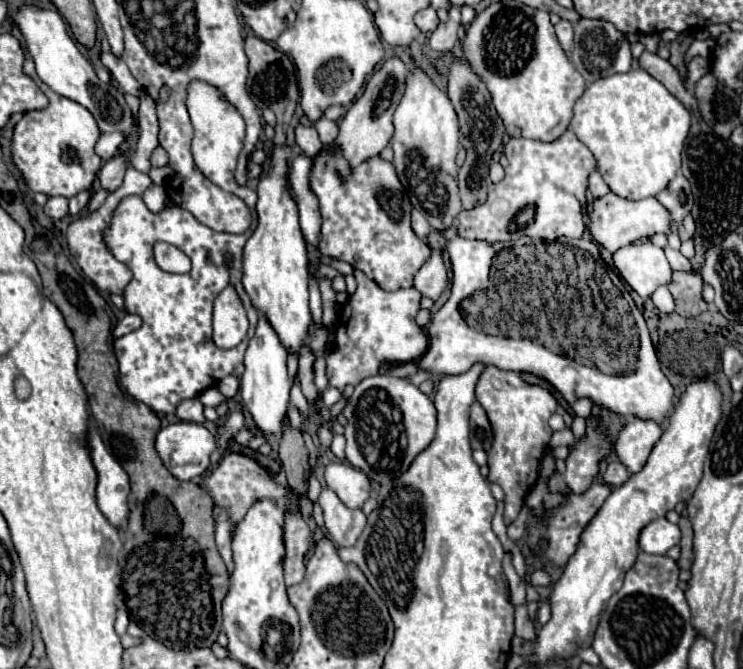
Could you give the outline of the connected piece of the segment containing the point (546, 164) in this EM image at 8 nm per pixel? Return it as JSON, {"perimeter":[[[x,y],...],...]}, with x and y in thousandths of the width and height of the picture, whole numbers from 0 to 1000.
{"perimeter":[[[763,193],[742,214],[688,205],[680,217],[685,250],[680,265],[658,280],[658,294],[645,312],[618,318],[618,351],[653,360],[693,360],[704,351],[747,360],[752,354],[785,354],[787,303],[795,256],[803,256],[801,235]]]}

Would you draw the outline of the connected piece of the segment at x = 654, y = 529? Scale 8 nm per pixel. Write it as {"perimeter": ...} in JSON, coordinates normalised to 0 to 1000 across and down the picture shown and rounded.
{"perimeter":[[[887,773],[876,779],[860,800],[860,818],[868,827],[895,830],[906,815],[911,815],[917,806],[914,785],[900,782],[895,773]]]}

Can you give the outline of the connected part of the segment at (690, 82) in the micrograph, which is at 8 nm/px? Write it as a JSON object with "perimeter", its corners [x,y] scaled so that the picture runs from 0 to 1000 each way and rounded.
{"perimeter":[[[935,85],[927,97],[925,97],[925,136],[933,139],[935,133],[935,124],[943,118],[943,112],[949,112],[954,106],[954,88],[946,88],[946,85]]]}

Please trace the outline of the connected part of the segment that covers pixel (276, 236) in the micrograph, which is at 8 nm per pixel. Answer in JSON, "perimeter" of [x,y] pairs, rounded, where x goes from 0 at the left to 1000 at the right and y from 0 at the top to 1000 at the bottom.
{"perimeter":[[[365,217],[362,223],[362,256],[351,262],[346,277],[346,321],[349,336],[330,363],[327,375],[327,429],[338,441],[341,459],[351,465],[367,492],[373,495],[378,513],[386,522],[402,528],[405,516],[416,504],[416,438],[413,438],[413,417],[416,417],[416,381],[413,366],[402,339],[402,315],[400,303],[389,286],[389,238],[394,232],[394,220]]]}

